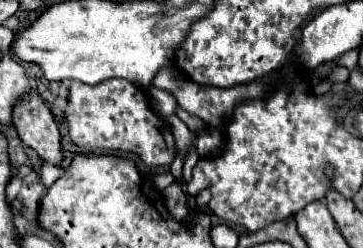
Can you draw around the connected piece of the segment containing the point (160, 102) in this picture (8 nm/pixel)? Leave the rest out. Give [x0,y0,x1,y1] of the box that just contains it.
[149,88,177,118]

